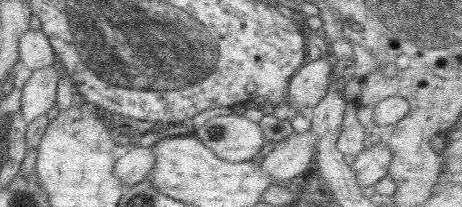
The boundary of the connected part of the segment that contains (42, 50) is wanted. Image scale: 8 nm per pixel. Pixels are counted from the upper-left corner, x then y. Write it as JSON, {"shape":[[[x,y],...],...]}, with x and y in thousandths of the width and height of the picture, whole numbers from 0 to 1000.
{"shape":[[[63,140],[41,179],[39,256],[41,324],[67,348],[110,324],[117,309],[115,237],[87,145]]]}

